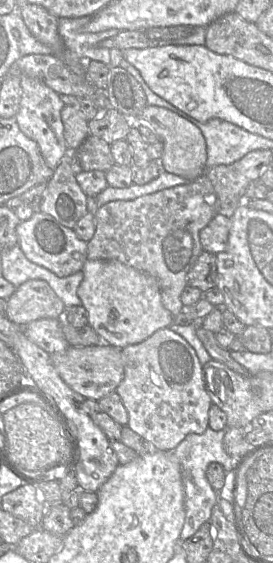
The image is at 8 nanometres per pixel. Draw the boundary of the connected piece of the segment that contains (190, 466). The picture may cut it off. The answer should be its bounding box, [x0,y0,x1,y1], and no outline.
[172,427,234,541]

